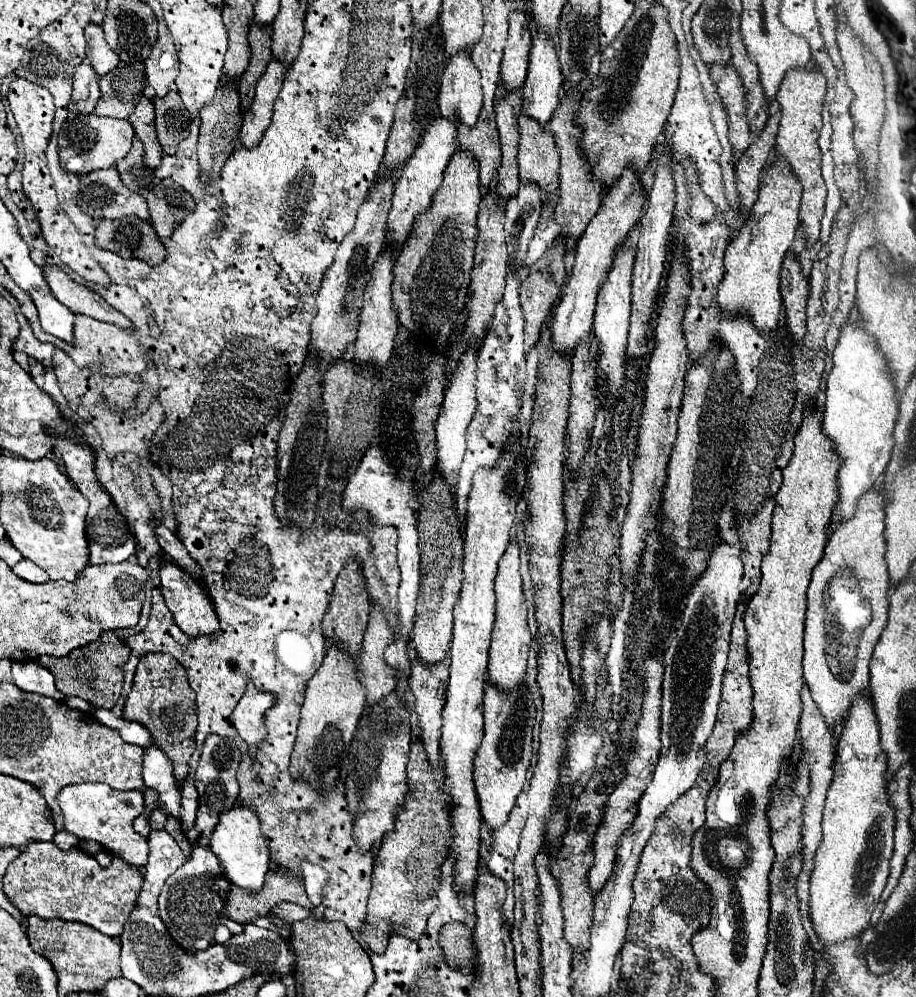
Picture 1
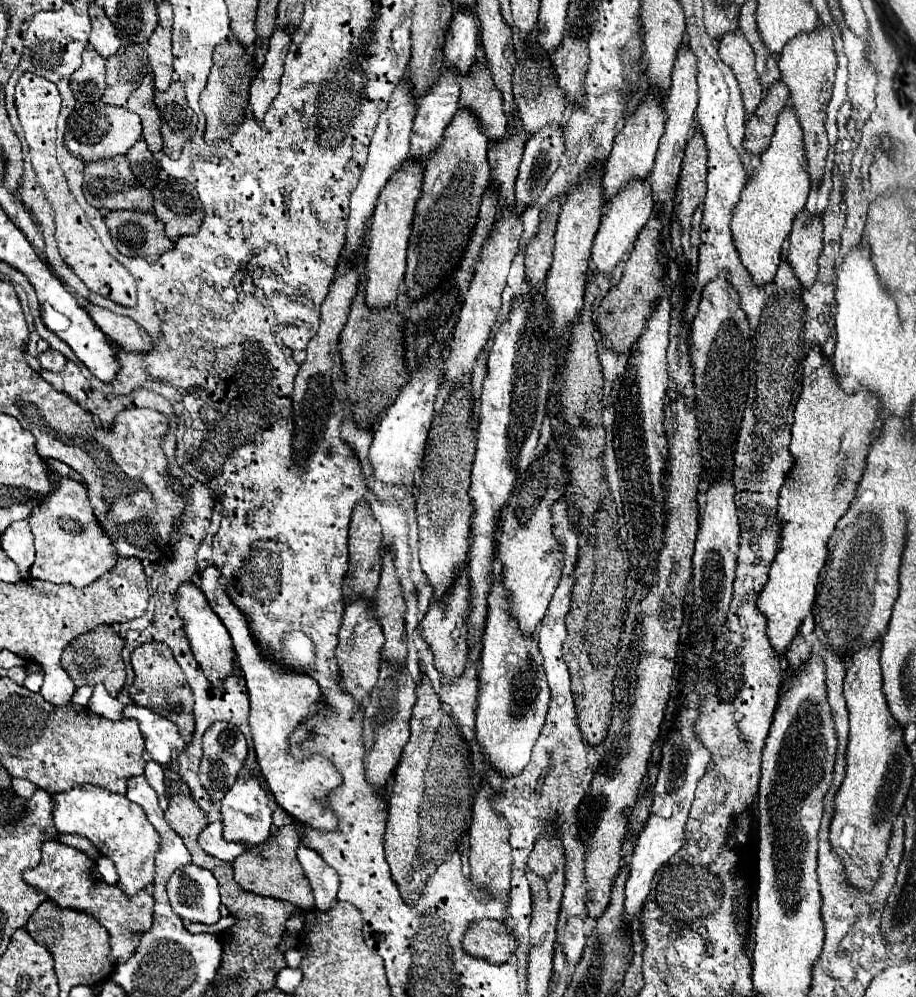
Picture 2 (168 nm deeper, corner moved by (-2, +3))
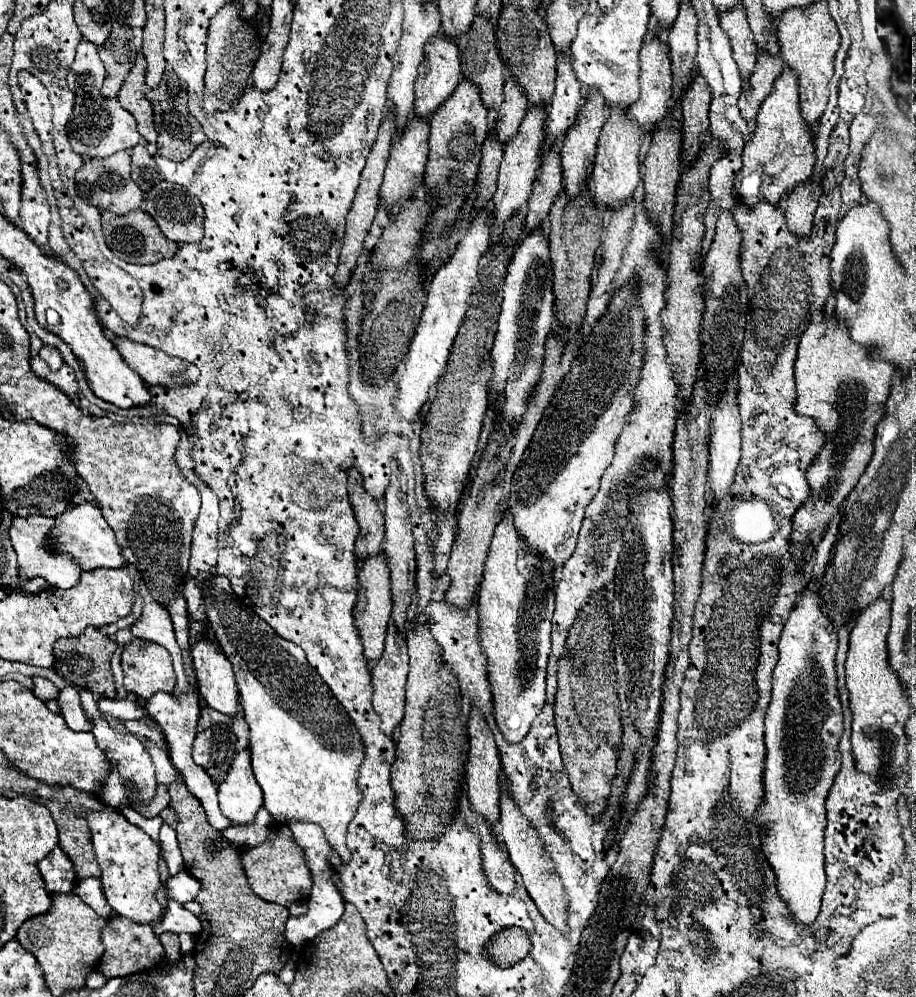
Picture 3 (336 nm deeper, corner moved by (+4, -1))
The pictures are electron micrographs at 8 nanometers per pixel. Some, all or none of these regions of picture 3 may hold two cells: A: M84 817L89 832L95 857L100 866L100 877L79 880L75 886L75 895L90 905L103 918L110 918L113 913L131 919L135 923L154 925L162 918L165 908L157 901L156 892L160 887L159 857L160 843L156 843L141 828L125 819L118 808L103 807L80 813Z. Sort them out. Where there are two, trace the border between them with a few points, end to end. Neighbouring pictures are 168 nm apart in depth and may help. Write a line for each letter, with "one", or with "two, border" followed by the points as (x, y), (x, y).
A: two, border (100, 877), (102, 891), (113, 912)

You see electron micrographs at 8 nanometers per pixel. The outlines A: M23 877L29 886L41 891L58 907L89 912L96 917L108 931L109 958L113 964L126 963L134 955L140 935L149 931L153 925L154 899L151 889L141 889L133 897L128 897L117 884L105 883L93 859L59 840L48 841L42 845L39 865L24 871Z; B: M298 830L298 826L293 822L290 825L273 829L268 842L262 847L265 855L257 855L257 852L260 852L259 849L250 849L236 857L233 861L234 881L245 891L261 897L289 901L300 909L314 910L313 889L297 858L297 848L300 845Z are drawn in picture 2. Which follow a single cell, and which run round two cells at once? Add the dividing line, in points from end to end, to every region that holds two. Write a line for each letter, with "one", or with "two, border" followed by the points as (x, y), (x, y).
A: one
B: one

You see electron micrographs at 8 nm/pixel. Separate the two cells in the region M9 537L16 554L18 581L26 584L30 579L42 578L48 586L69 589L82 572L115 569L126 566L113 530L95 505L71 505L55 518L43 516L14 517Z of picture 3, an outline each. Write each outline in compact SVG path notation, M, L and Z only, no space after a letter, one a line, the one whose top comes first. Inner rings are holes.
M89 502L71 505L56 515L48 534L48 550L54 554L67 555L79 566L81 572L115 569L127 565L113 530L103 518L100 509Z
M43 516L14 517L9 529L9 537L16 554L18 581L26 584L30 579L42 578L48 586L59 589L73 587L81 575L79 566L67 555L54 554L48 550L48 534L54 524L54 518Z

